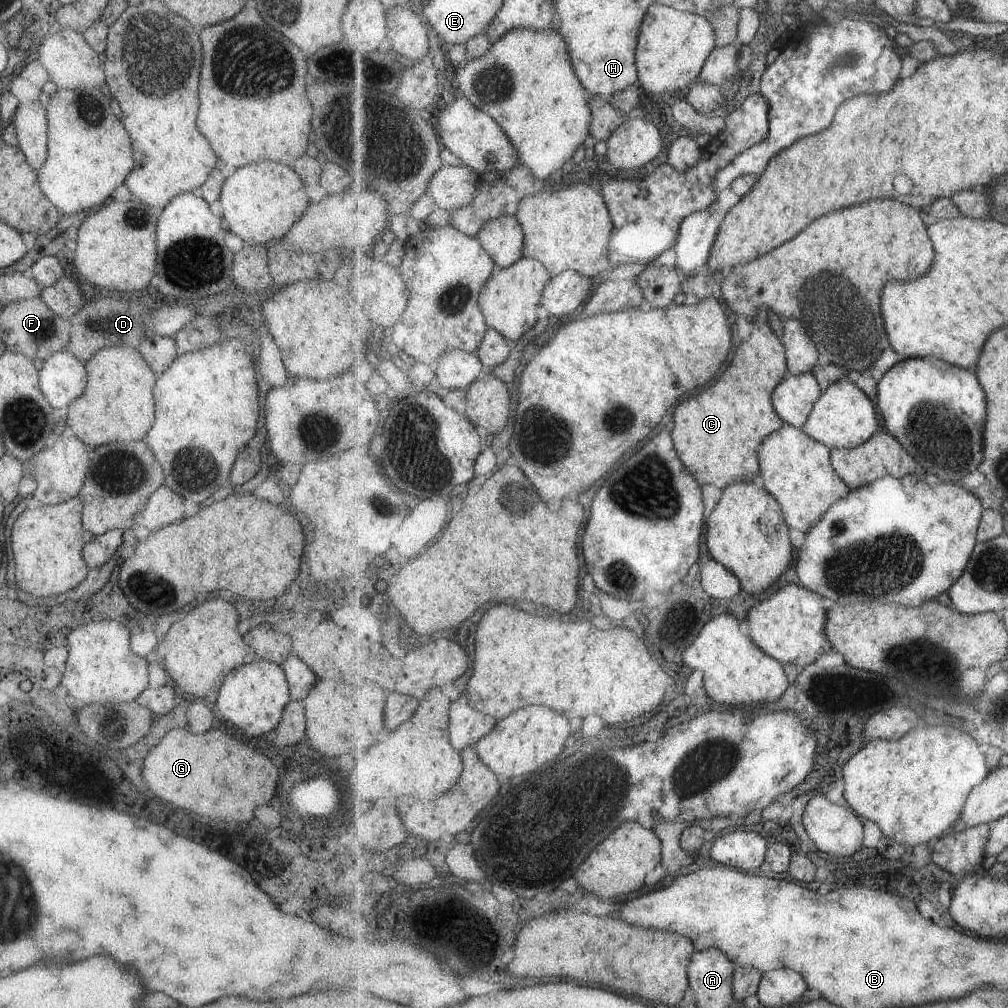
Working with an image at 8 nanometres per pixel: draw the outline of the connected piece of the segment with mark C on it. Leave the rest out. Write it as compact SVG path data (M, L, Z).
M767 306L761 307L755 312L752 319L754 328L750 337L736 348L736 353L723 371L721 380L717 380L705 392L677 406L675 430L672 430L674 443L677 452L681 454L681 460L687 464L687 468L693 472L693 476L701 484L715 484L723 490L730 484L753 480L761 472L760 456L757 452L763 438L775 433L785 424L780 414L777 414L772 398L775 389L789 375L788 355L784 342L775 336L769 324L767 309Z

